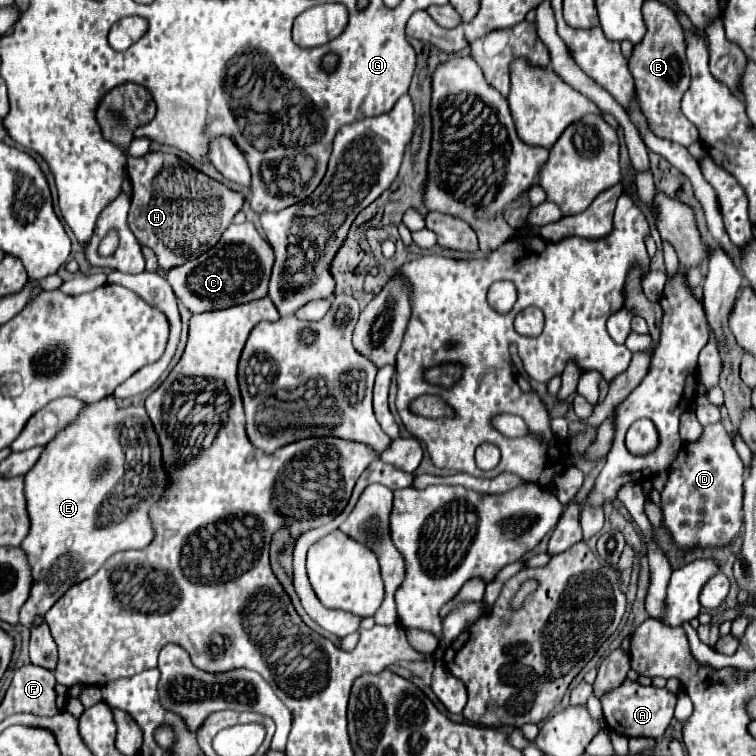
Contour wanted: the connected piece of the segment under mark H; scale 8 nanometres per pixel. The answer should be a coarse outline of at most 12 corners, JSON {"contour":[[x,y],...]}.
{"contour":[[172,152],[132,158],[128,228],[164,270],[246,200]]}

